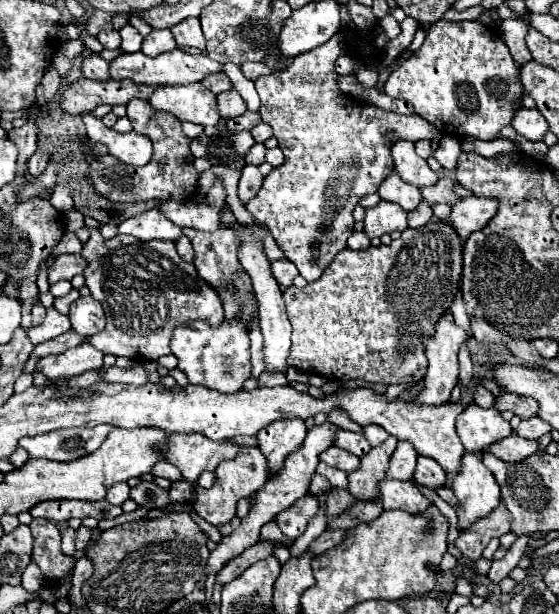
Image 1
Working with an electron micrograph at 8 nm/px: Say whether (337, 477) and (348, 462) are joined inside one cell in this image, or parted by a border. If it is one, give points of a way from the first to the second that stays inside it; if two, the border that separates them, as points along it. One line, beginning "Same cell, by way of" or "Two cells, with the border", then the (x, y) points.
Two cells, with the border (321, 461), (325, 462), (327, 465), (333, 466), (335, 469), (340, 469), (347, 473)

